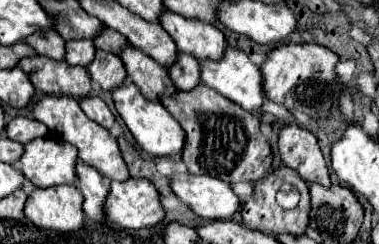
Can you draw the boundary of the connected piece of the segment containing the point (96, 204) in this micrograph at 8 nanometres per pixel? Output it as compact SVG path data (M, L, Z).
M77 161L75 165L77 173L77 187L81 189L85 201L83 201L83 213L89 219L95 221L105 221L103 217L103 201L109 193L109 179L99 173L97 169L91 169L91 165L83 165L83 161Z

